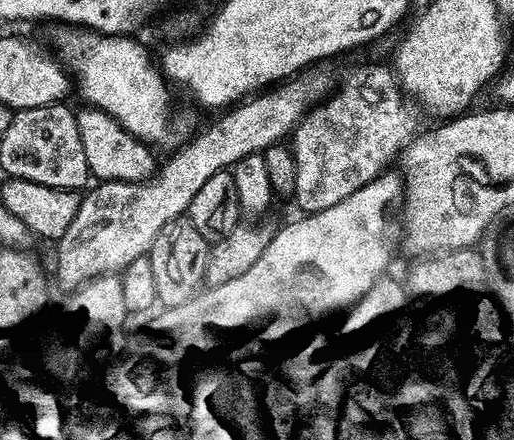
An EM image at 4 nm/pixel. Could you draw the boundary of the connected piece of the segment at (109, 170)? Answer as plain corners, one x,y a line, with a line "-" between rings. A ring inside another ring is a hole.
83,105
77,111
78,127
80,128
80,142
84,144
84,156
88,160
91,175
98,182
143,182
145,178
152,177
159,169
159,159
154,159
154,154
147,143
134,138
111,114
105,114
95,106

